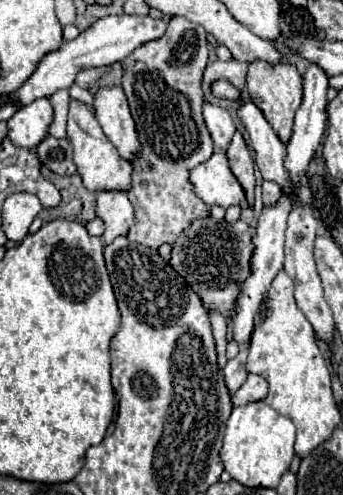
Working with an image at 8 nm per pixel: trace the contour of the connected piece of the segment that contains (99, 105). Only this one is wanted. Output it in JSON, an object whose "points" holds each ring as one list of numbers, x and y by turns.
{"points":[[122,87,100,89,94,95,94,109,104,135,112,141,118,155,134,163,142,145,138,141,136,123,130,115,128,101]]}

